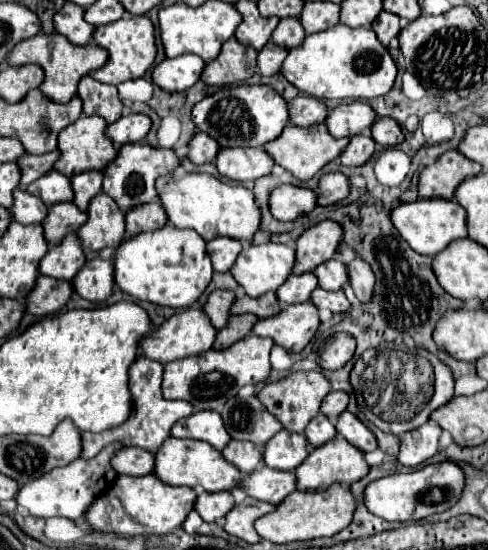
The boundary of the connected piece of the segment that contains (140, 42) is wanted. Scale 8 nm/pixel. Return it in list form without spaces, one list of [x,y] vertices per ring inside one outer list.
[[[127,16],[127,18],[121,18],[117,22],[113,22],[113,24],[97,26],[93,40],[95,40],[97,46],[101,46],[109,52],[109,62],[101,70],[91,72],[91,76],[95,80],[105,82],[105,84],[117,86],[121,82],[141,78],[153,66],[155,56],[157,56],[155,26],[147,16]]]

